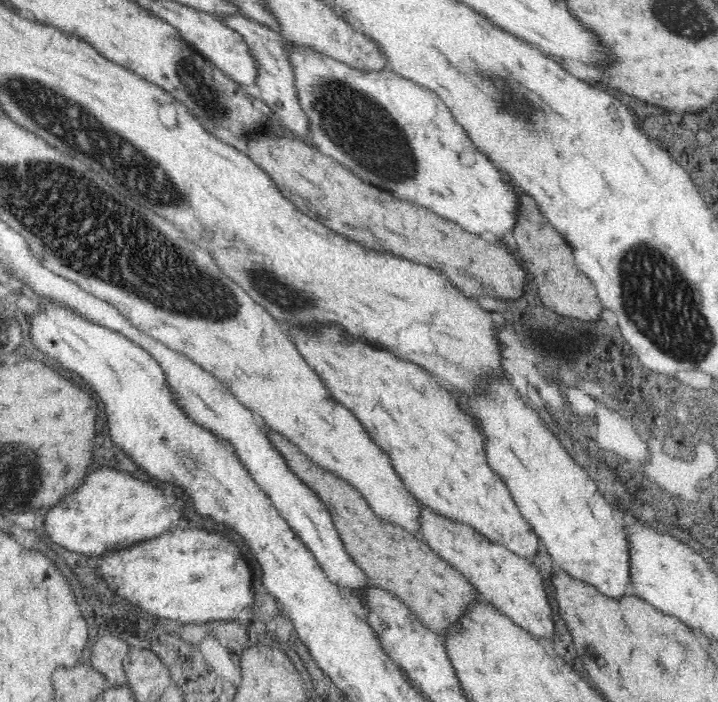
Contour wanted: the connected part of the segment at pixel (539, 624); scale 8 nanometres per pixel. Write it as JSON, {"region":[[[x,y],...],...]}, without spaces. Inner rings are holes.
{"region":[[[422,503],[420,507],[421,539],[435,554],[461,572],[484,601],[492,603],[519,627],[530,631],[534,637],[543,636],[552,641],[554,634],[552,608],[548,603],[542,575],[532,565],[531,560],[514,554],[500,543],[488,540],[466,523],[458,523],[458,521],[439,515],[436,511],[423,506]]]}

